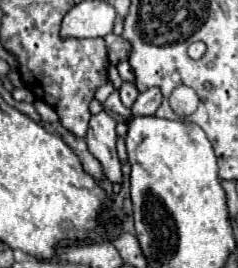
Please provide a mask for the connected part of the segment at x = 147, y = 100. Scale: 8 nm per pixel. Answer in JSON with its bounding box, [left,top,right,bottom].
[131,88,161,116]

